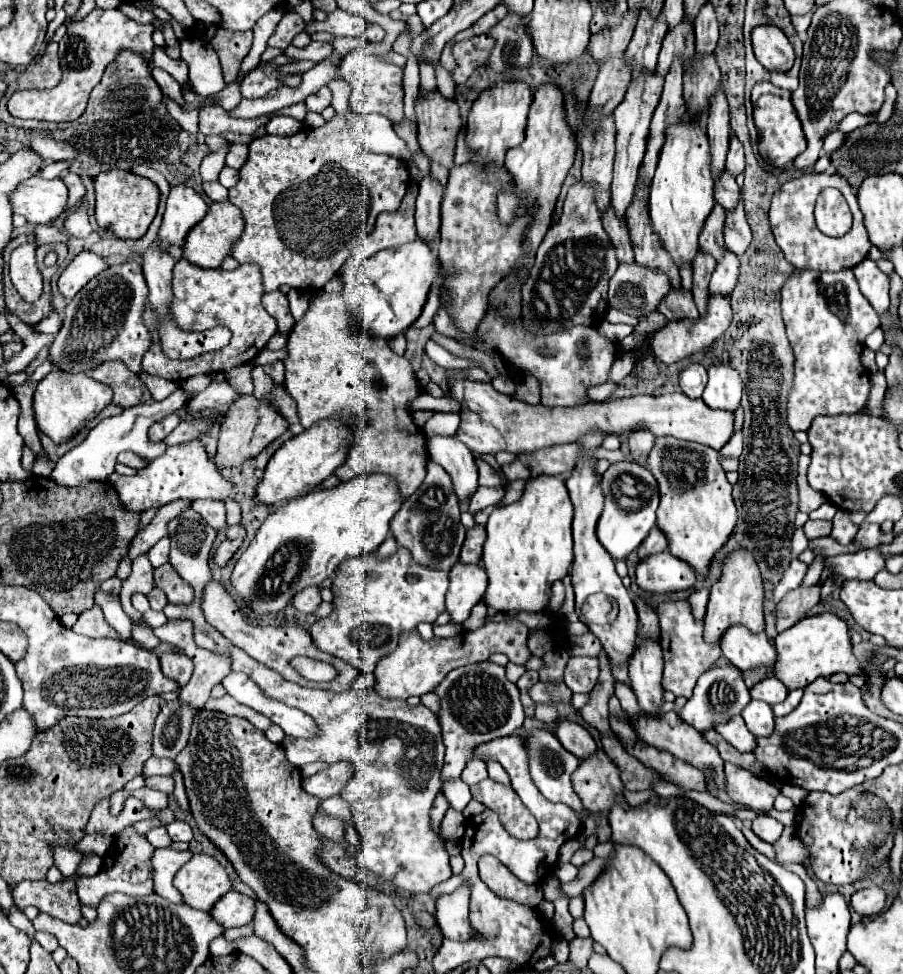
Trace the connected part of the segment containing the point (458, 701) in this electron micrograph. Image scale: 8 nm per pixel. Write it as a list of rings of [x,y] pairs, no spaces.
[[[484,661],[466,665],[448,673],[448,677],[436,687],[440,695],[438,721],[446,745],[446,761],[442,769],[442,785],[460,777],[466,763],[472,757],[472,749],[480,743],[512,735],[524,723],[524,709],[520,703],[520,691],[504,675],[504,667]]]

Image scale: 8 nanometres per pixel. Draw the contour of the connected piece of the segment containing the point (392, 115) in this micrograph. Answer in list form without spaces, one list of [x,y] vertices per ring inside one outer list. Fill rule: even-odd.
[[[368,55],[362,57],[352,71],[352,88],[349,97],[349,107],[353,113],[369,114],[382,113],[384,117],[388,117],[392,123],[402,123],[404,121],[404,113],[402,113],[402,97],[404,97],[404,89],[402,89],[402,69],[396,65],[386,65],[382,63],[376,55]]]

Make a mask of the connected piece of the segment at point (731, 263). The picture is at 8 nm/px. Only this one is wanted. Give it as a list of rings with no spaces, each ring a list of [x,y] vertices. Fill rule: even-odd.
[[[726,251],[724,259],[716,265],[716,271],[712,273],[710,293],[712,295],[730,297],[732,295],[732,289],[736,287],[738,273],[740,273],[740,261],[738,261],[738,257],[732,255],[730,251]]]

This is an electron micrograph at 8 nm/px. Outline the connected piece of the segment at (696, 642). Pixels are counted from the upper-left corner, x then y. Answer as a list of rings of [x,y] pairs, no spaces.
[[[668,601],[658,607],[660,617],[660,645],[664,649],[664,677],[662,687],[666,691],[672,691],[676,697],[692,697],[692,689],[698,681],[698,677],[720,657],[718,645],[706,645],[702,639],[702,623],[696,623],[690,611],[688,601]]]

